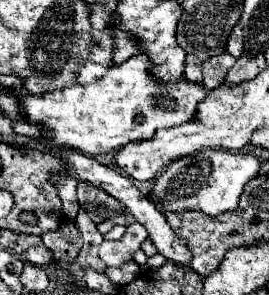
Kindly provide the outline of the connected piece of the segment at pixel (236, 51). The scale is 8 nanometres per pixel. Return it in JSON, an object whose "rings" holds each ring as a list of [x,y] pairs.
{"rings":[[[239,24],[233,28],[233,32],[231,32],[229,40],[227,40],[227,52],[231,56],[235,56],[235,58],[239,58],[241,52],[243,52],[243,30],[241,30]]]}

